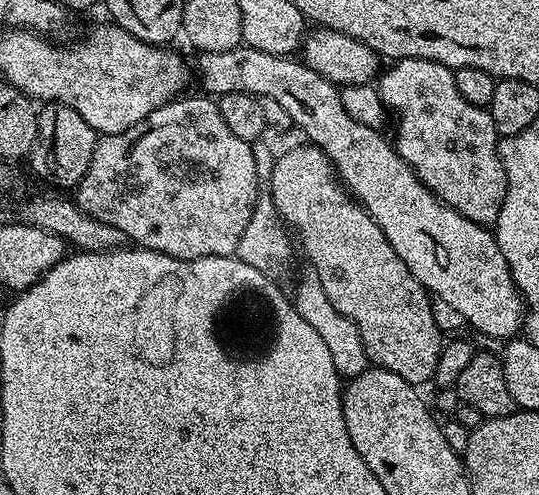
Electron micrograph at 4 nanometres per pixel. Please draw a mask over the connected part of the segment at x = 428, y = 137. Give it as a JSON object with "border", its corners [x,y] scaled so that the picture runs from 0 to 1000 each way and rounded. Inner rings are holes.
{"border":[[[740,119],[718,135],[724,137],[707,145],[698,174],[711,210],[729,230],[731,224],[738,230],[738,259],[727,271],[731,303],[766,341],[781,370],[787,368],[787,358],[779,358],[779,345],[787,345],[787,329],[798,329],[801,317],[813,321],[813,289],[820,289],[820,317],[827,317],[827,309],[846,309],[853,317],[861,313],[865,325],[887,325],[883,333],[861,337],[865,345],[857,349],[850,349],[853,337],[839,337],[839,358],[831,349],[824,358],[839,362],[835,386],[827,390],[850,398],[837,420],[878,451],[918,451],[939,396],[939,343],[924,313],[928,275],[907,222],[861,204],[861,196],[853,196],[853,180],[846,180],[842,143],[809,123]]]}

